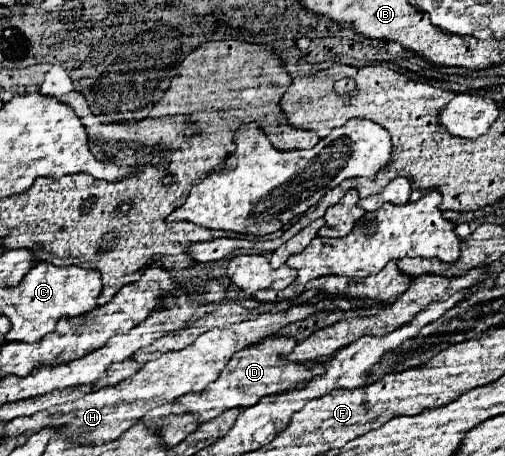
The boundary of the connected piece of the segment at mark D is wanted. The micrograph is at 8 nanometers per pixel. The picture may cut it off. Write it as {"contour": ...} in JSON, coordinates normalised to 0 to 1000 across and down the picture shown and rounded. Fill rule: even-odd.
{"contour":[[[543,737],[507,759],[483,763],[479,772],[463,776],[463,785],[444,807],[444,820],[428,838],[410,846],[412,860],[404,860],[408,849],[400,860],[358,868],[349,882],[368,890],[396,925],[408,925],[408,921],[436,912],[440,904],[455,895],[491,895],[491,890],[503,890],[523,868],[558,864],[566,855],[602,846],[618,825],[634,825],[642,816],[642,798],[606,803],[606,798],[574,794],[566,781],[582,768],[582,759],[586,759],[582,741]]]}

